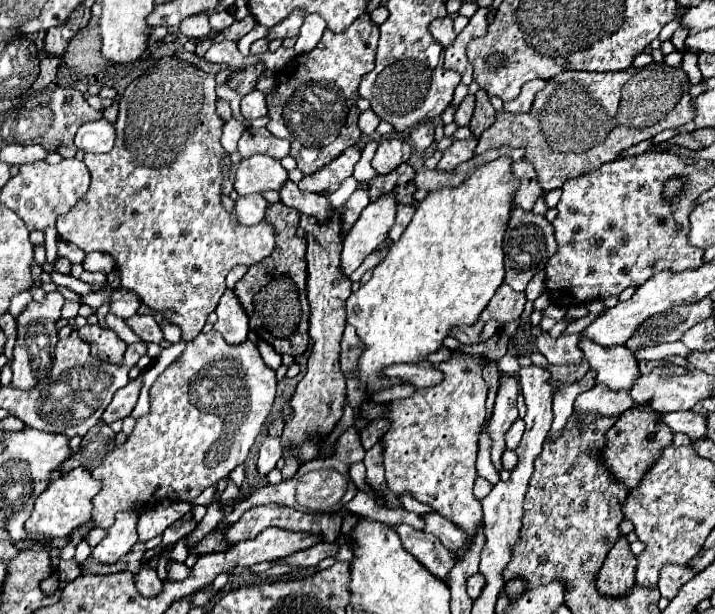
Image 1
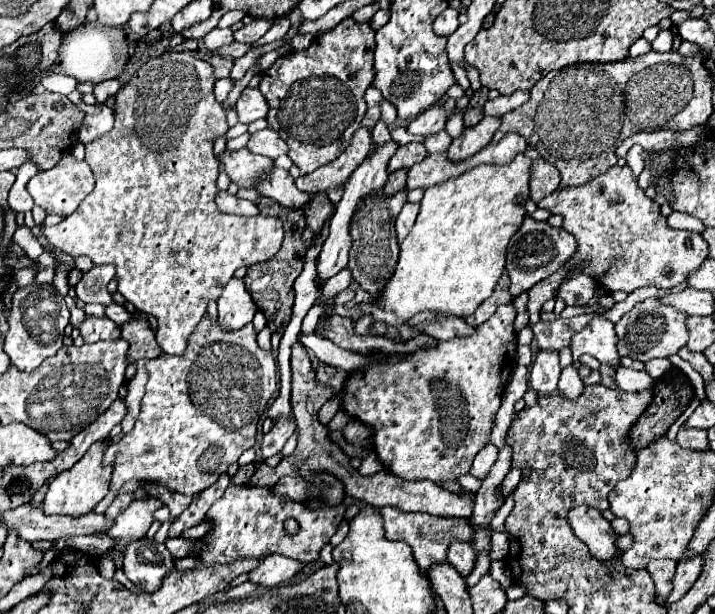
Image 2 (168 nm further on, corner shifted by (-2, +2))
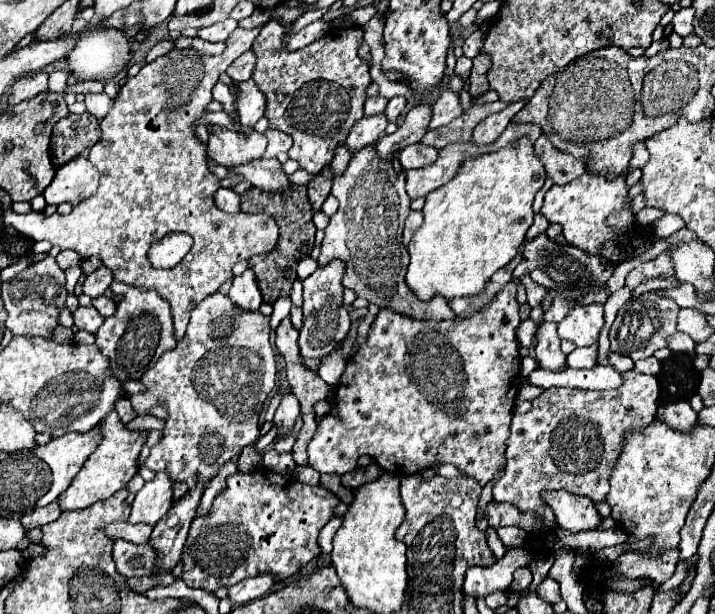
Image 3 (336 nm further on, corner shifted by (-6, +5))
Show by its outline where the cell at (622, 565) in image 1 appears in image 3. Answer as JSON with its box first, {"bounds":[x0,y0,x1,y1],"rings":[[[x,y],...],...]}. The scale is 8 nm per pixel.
{"bounds":[543,490,601,532],"rings":[[[549,490],[543,492],[545,504],[553,508],[553,514],[557,518],[559,528],[571,530],[571,532],[585,532],[595,530],[601,524],[601,516],[587,496],[577,496],[565,490]]]}

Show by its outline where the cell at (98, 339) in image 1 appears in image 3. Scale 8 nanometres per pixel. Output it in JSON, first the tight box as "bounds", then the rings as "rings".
{"bounds":[73,306,105,334],"rings":[[[79,306],[79,308],[73,312],[73,320],[75,320],[75,326],[77,326],[79,330],[87,330],[87,332],[95,334],[97,328],[103,324],[105,318],[103,318],[93,306],[89,306],[89,308]]]}

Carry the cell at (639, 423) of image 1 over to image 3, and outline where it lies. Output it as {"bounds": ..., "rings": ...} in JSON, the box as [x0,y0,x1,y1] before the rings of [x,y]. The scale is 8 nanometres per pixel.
{"bounds":[657,354,699,400],"rings":[[[671,354],[661,362],[661,372],[657,374],[663,400],[689,400],[697,394],[699,370],[693,366],[689,354]]]}

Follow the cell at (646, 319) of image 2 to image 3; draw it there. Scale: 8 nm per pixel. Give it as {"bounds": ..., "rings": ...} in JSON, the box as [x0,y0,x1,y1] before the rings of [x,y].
{"bounds":[609,292,679,360],"rings":[[[645,292],[645,294],[633,296],[617,312],[617,318],[611,326],[611,332],[609,332],[611,350],[621,352],[629,356],[631,360],[643,360],[643,358],[653,356],[653,352],[663,348],[667,344],[667,338],[677,332],[675,328],[677,312],[679,312],[679,306],[671,298],[661,296],[659,292]]]}

